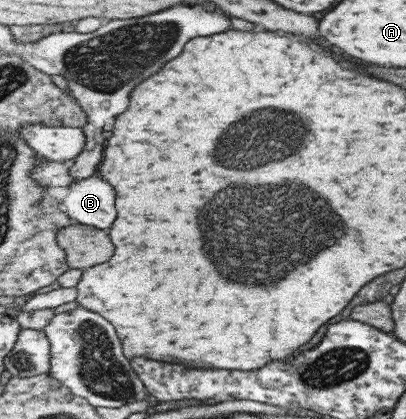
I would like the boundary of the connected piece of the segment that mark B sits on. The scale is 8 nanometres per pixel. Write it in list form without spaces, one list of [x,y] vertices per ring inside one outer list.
[[[98,174],[70,185],[62,204],[75,222],[104,230],[110,228],[118,216],[116,190],[96,176]]]

